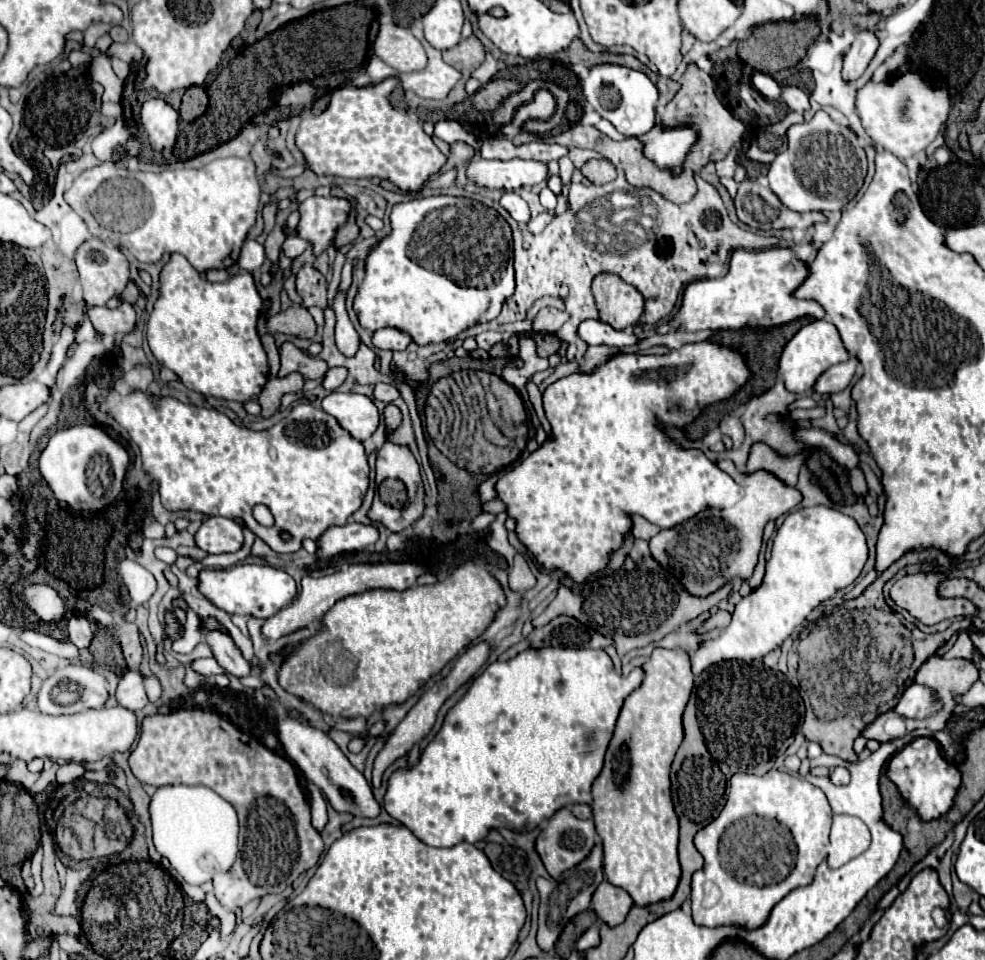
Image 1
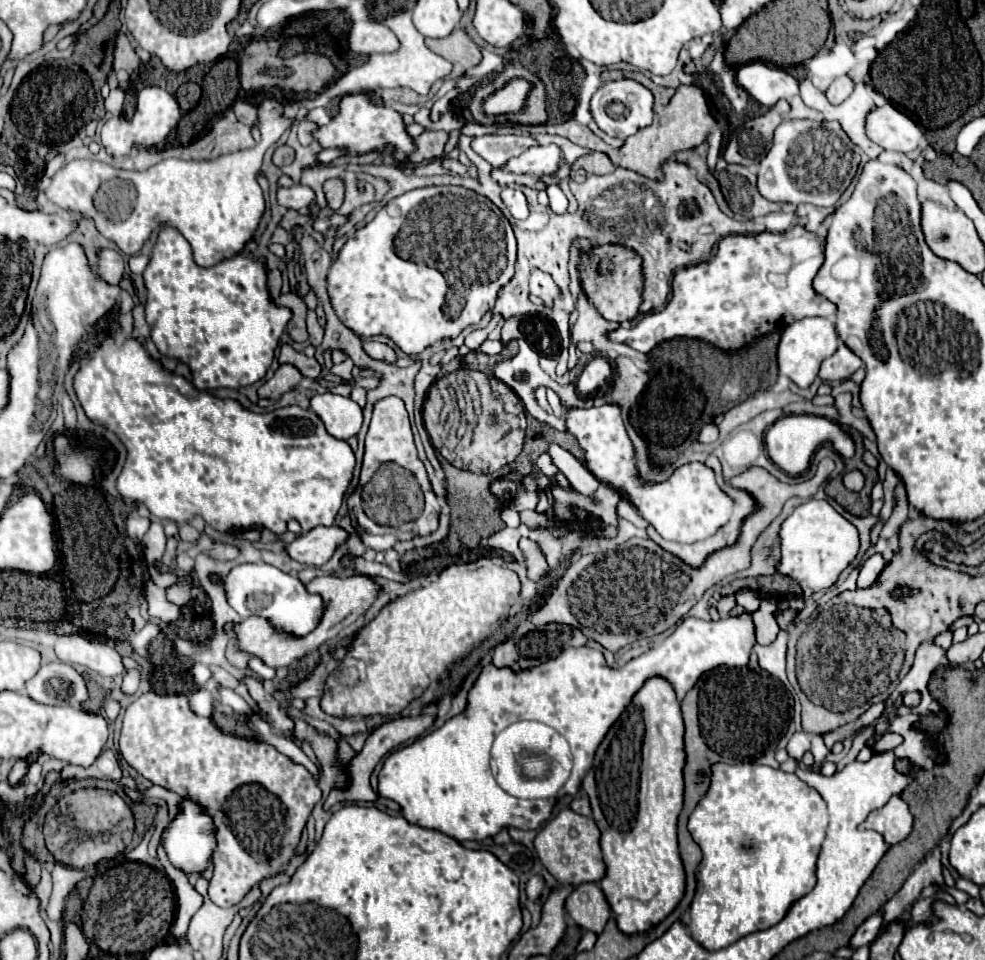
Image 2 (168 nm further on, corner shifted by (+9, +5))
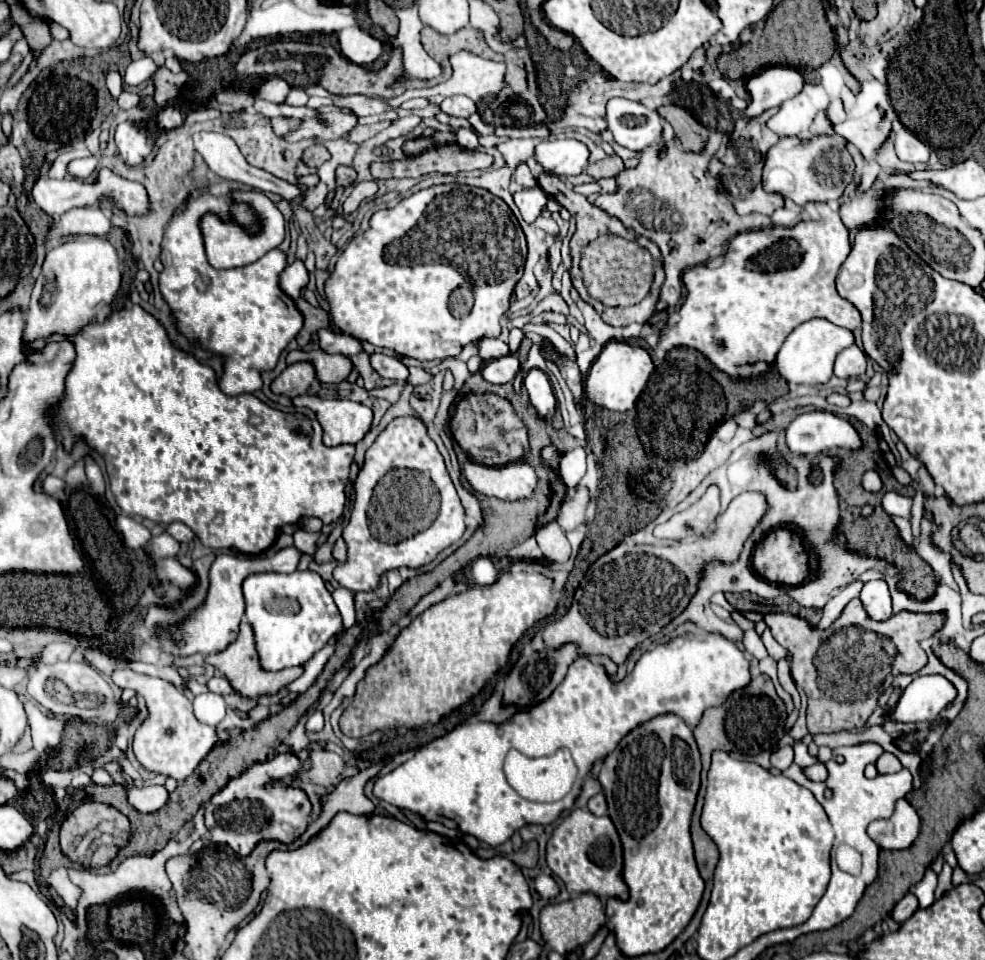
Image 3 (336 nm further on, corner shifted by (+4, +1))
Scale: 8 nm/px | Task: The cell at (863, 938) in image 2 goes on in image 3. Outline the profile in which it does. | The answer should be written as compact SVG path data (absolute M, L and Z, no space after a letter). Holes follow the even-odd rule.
M909 892L903 900L899 900L891 912L891 918L897 922L897 924L903 924L907 918L913 916L913 912L917 910L917 898Z

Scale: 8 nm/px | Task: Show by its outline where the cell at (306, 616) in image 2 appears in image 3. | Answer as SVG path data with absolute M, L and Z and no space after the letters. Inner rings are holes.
M295 570L291 574L251 574L243 582L243 596L245 618L255 630L257 652L267 670L305 664L331 636L343 630L339 610L325 588L325 582L315 572Z

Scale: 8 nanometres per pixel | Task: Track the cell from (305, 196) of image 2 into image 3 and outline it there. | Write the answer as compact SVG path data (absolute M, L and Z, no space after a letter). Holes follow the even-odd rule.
M197 132L197 134L193 136L193 140L195 140L195 150L205 158L205 162L209 164L209 168L211 168L217 176L221 176L221 179L227 186L230 186L231 182L235 182L238 183L238 188L240 189L244 187L250 189L251 187L255 188L255 190L261 190L261 192L273 192L273 194L279 194L279 196L281 196L283 200L287 200L289 204L297 204L297 202L303 200L303 192L301 192L299 186L295 186L295 184L291 184L291 182L287 182L287 180L275 178L273 174L251 166L251 164L243 158L243 154L239 152L237 144L235 144L229 136L217 134L217 132Z

